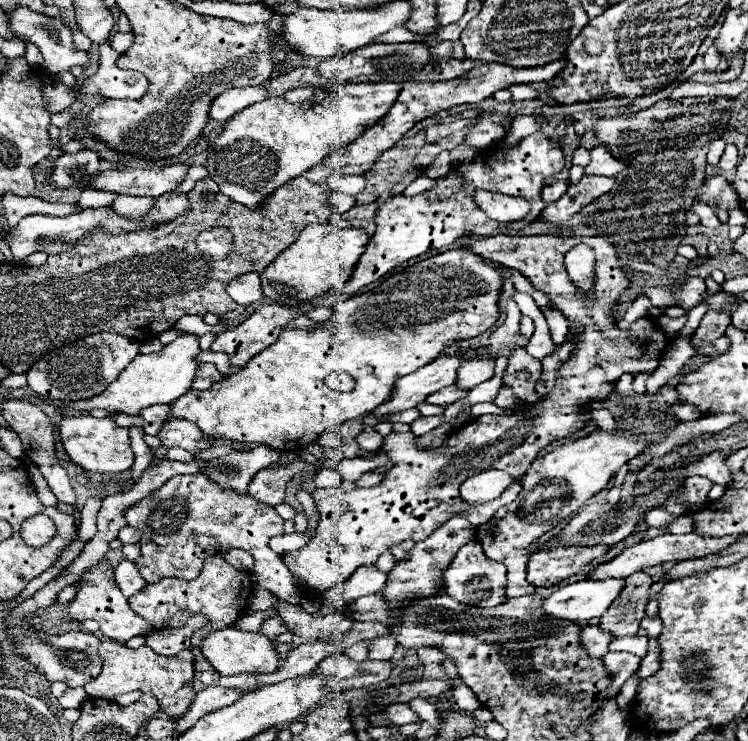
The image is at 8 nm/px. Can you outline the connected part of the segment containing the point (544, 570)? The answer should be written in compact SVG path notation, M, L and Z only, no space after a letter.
M556 546L556 548L540 548L536 552L532 552L530 560L528 560L528 582L534 586L556 586L562 580L582 572L584 566L596 562L602 554L606 554L612 546Z

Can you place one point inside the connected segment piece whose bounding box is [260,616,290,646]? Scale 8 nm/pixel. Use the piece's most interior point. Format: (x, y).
(272, 628)

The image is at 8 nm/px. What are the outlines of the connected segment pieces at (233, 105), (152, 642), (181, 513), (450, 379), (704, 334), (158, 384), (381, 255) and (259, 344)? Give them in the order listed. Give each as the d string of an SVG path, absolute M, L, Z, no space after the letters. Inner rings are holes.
M246 86L246 88L228 90L226 94L220 94L218 98L214 98L210 106L210 118L218 122L226 122L246 106L266 100L266 94L268 94L266 86Z
M194 614L186 626L178 630L160 630L146 638L146 646L152 648L158 654L178 654L180 650L188 648L188 642L194 632L198 632L206 624L206 618L202 614Z
M204 474L174 476L158 492L130 508L126 518L130 526L144 532L136 566L148 584L154 584L166 576L194 580L198 578L208 556L222 554L230 548L242 548L254 556L251 574L256 588L266 588L288 604L300 604L302 600L302 594L294 588L290 570L282 564L282 558L268 548L268 540L272 536L284 534L284 520L272 506L266 506L264 512L262 504L250 494L222 490L222 486Z
M460 350L450 352L448 356L440 356L432 364L400 378L396 382L392 398L378 406L374 410L376 416L386 416L386 414L396 414L408 408L416 408L420 402L426 400L426 396L438 392L444 386L450 386L458 380L458 368L464 360L474 360L480 354L462 354Z
M724 308L724 310L708 310L692 338L692 344L694 346L700 346L704 342L714 342L716 338L724 336L726 328L730 326L732 322L732 314L730 314L730 308Z
M184 334L184 336L176 338L172 344L164 346L160 352L138 354L134 358L134 362L130 362L130 366L126 366L126 370L122 370L122 374L102 394L98 394L94 398L76 400L76 402L62 402L62 400L46 400L46 402L54 404L56 408L68 406L68 408L74 408L78 412L90 412L94 408L102 408L110 414L122 412L122 414L136 416L136 414L140 414L140 410L144 410L152 404L172 404L182 394L186 394L190 390L190 384L192 384L196 370L200 366L194 360L198 352L200 352L198 336Z
M544 134L526 136L512 148L506 148L504 140L500 140L486 150L476 150L474 162L454 166L444 178L438 180L438 184L432 190L422 192L412 198L398 194L386 200L384 206L380 206L378 212L374 214L376 234L370 238L366 252L362 254L358 266L354 268L350 282L344 286L344 292L356 294L362 286L376 282L394 266L410 258L416 258L424 252L446 248L460 238L506 234L506 230L516 230L534 222L546 206L540 198L544 180L558 174L564 168L564 164L566 160L564 160L562 146L554 144ZM480 188L500 192L506 196L522 196L530 202L530 212L526 214L526 218L518 222L502 224L502 222L490 220L474 202L474 190L480 190Z
M264 304L264 306L260 306L248 320L244 320L240 326L218 334L218 336L214 338L210 350L214 350L214 352L226 352L226 354L230 356L232 366L242 368L242 366L248 364L250 358L254 358L258 352L262 352L264 348L268 348L270 344L274 344L276 338L278 338L278 334L282 332L282 328L288 326L290 320L294 320L294 318L300 316L300 314L306 314L310 308L312 308L312 306L284 308L284 306L278 306L278 304Z

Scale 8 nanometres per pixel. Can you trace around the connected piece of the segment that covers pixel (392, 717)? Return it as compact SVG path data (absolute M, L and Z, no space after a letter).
M390 704L386 708L386 718L392 724L410 724L418 720L418 714L408 706L408 704Z

